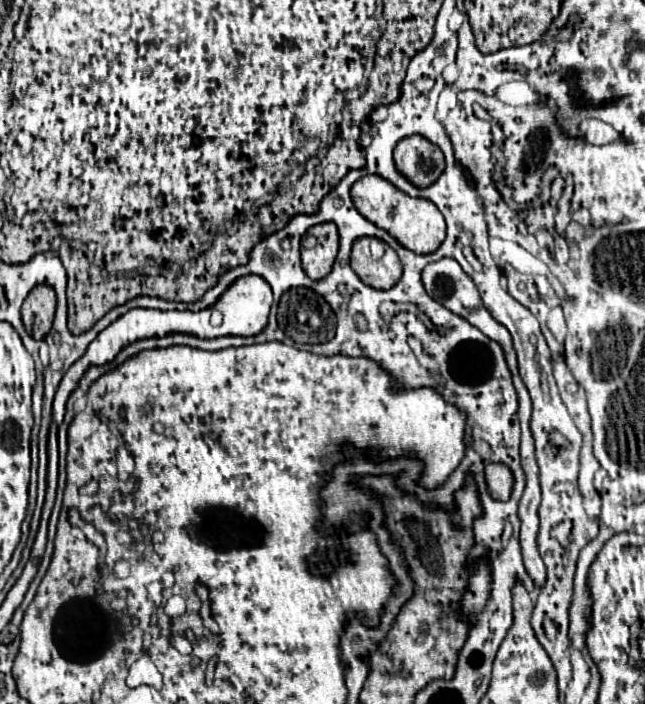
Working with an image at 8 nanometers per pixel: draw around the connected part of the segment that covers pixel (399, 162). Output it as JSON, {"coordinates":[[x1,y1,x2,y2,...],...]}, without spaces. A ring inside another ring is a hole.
{"coordinates":[[418,134,398,142,394,148,394,162,396,168,420,188,434,184,444,170,442,150]]}

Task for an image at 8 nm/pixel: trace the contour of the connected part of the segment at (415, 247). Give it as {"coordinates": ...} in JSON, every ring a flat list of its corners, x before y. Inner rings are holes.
{"coordinates":[[362,176,354,182,350,196,354,194,354,206,362,216,366,216,370,222,374,222,378,228,384,228,390,232,402,246,406,246,412,252,426,254,434,252,446,238,446,222,442,212,436,208,434,202,426,198,412,198,406,196,402,190,394,188,388,180,382,180,382,176],[388,212,394,212,394,218,388,218]]}

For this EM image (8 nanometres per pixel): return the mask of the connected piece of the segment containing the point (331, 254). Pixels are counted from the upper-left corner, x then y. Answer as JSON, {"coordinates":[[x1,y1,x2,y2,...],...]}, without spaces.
{"coordinates":[[334,222,316,224,308,230,316,238,314,248,302,248,302,268,312,280,324,278,336,260,338,254,338,230]]}

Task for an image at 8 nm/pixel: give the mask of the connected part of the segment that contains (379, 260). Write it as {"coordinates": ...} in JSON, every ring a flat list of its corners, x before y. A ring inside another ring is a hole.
{"coordinates":[[364,236,354,240,350,260,352,270,360,276,360,280,378,290,392,288,402,276,398,254,375,237]]}

